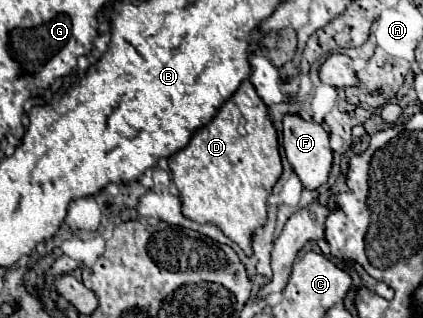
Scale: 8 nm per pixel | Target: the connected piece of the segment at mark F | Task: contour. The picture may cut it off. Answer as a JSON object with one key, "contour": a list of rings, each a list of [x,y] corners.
{"contour":[[[285,115],[285,119],[283,119],[283,147],[285,147],[287,161],[291,163],[293,171],[299,175],[305,189],[315,191],[329,179],[333,153],[329,149],[329,135],[321,125],[317,125],[313,121],[303,121],[299,115]]]}

